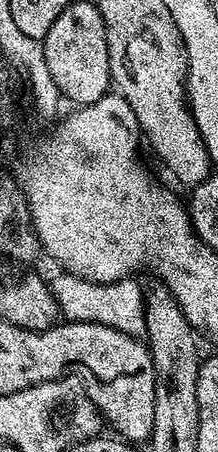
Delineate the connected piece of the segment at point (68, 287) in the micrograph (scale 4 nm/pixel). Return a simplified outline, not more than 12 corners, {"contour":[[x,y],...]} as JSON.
{"contour":[[134,276],[50,278],[66,320],[142,338],[145,289]]}

